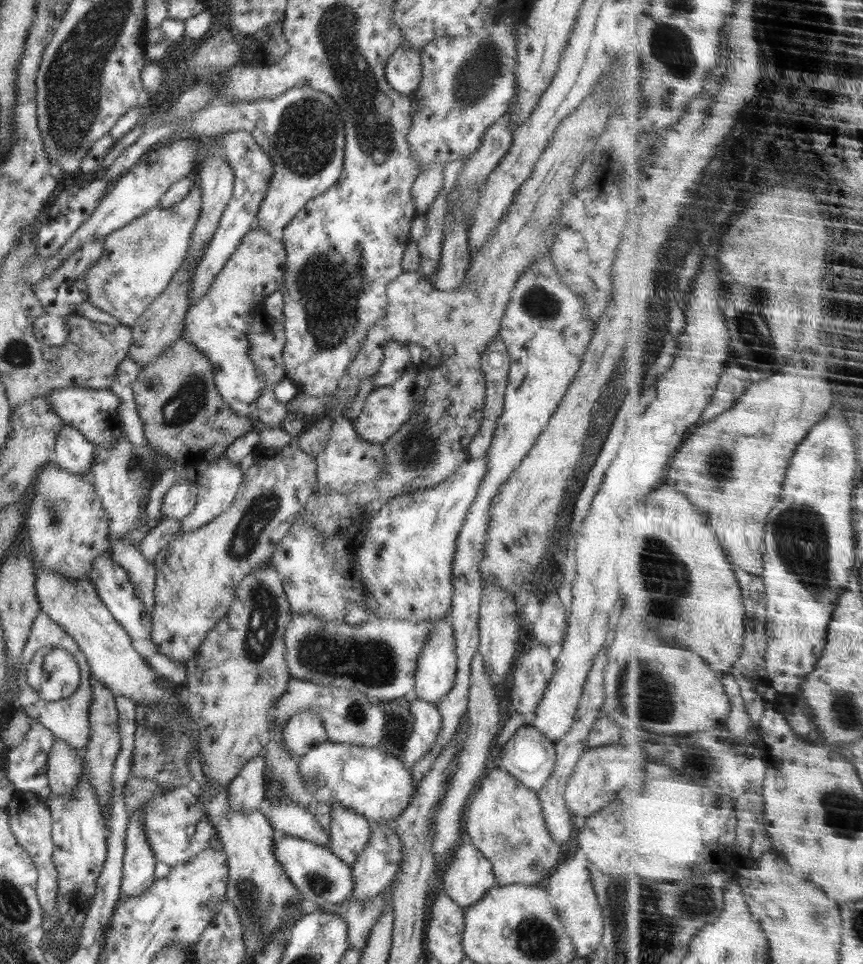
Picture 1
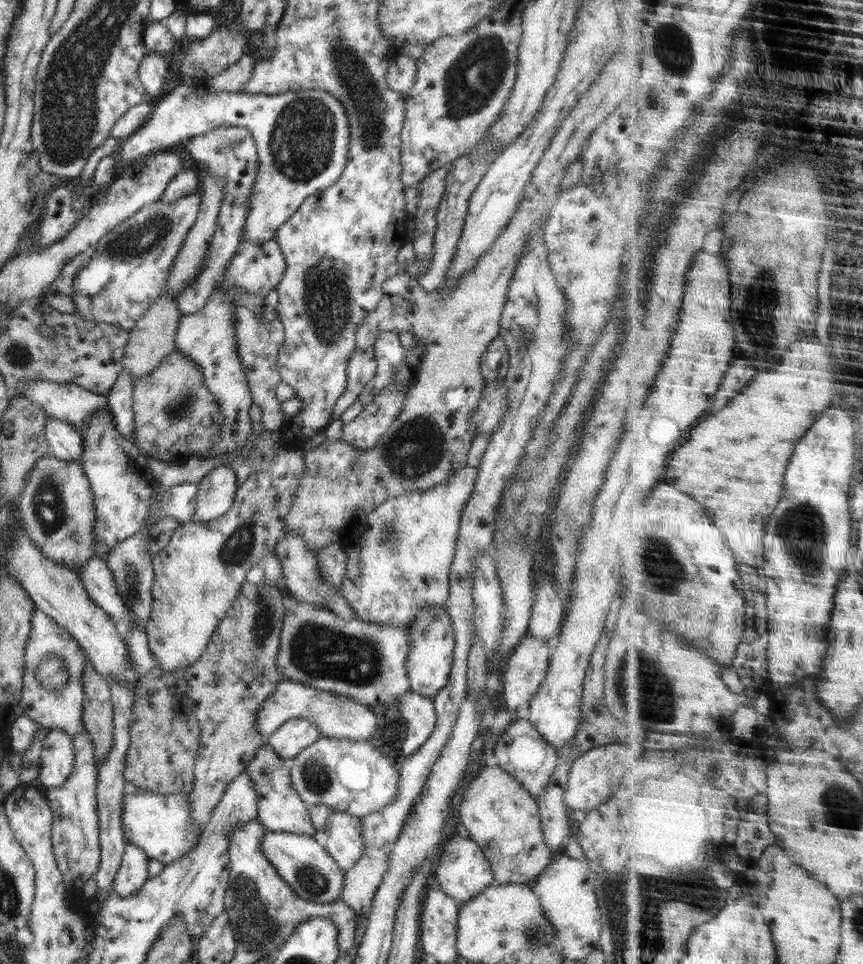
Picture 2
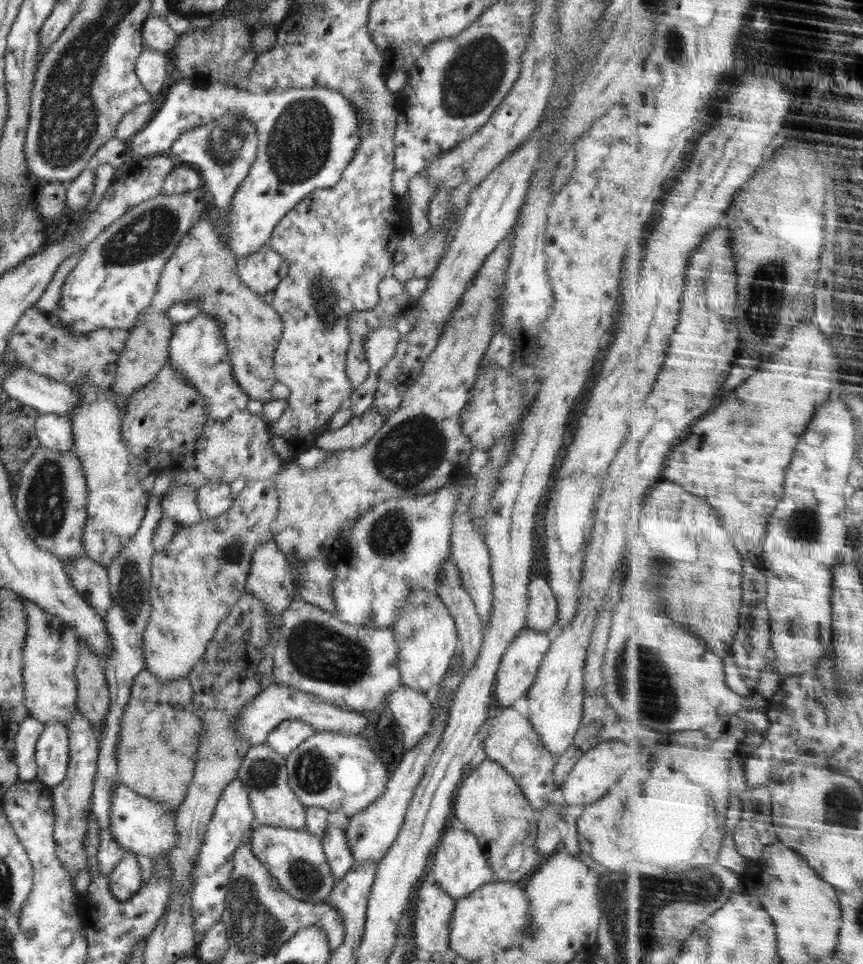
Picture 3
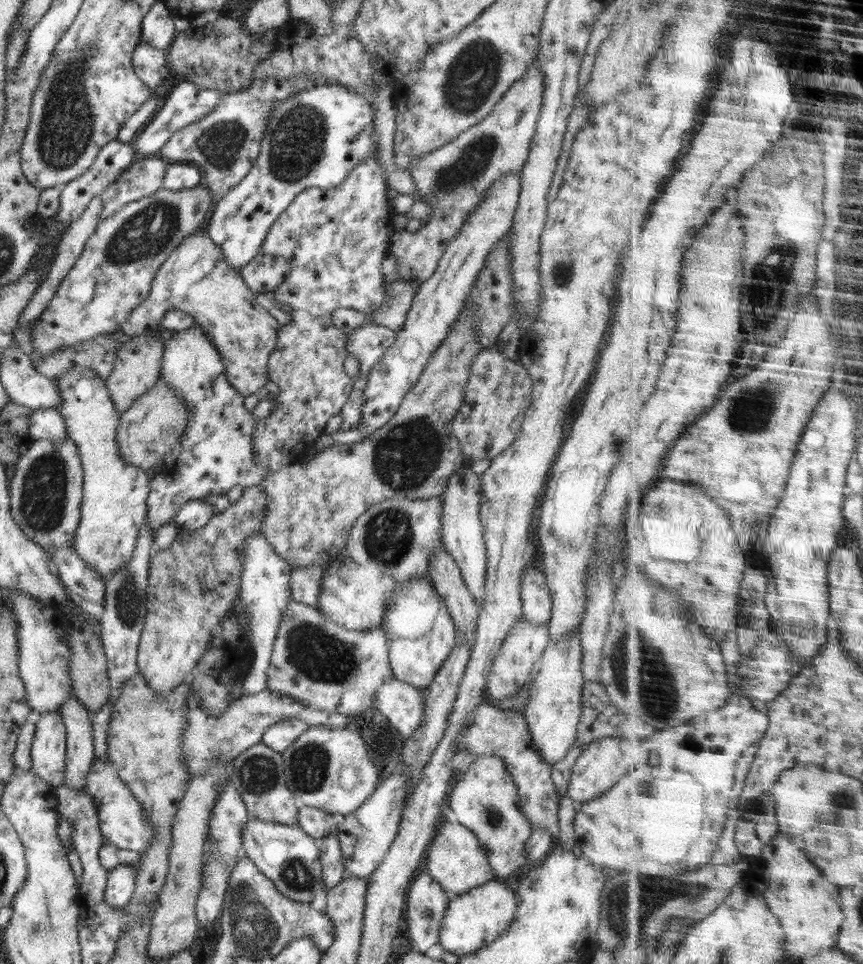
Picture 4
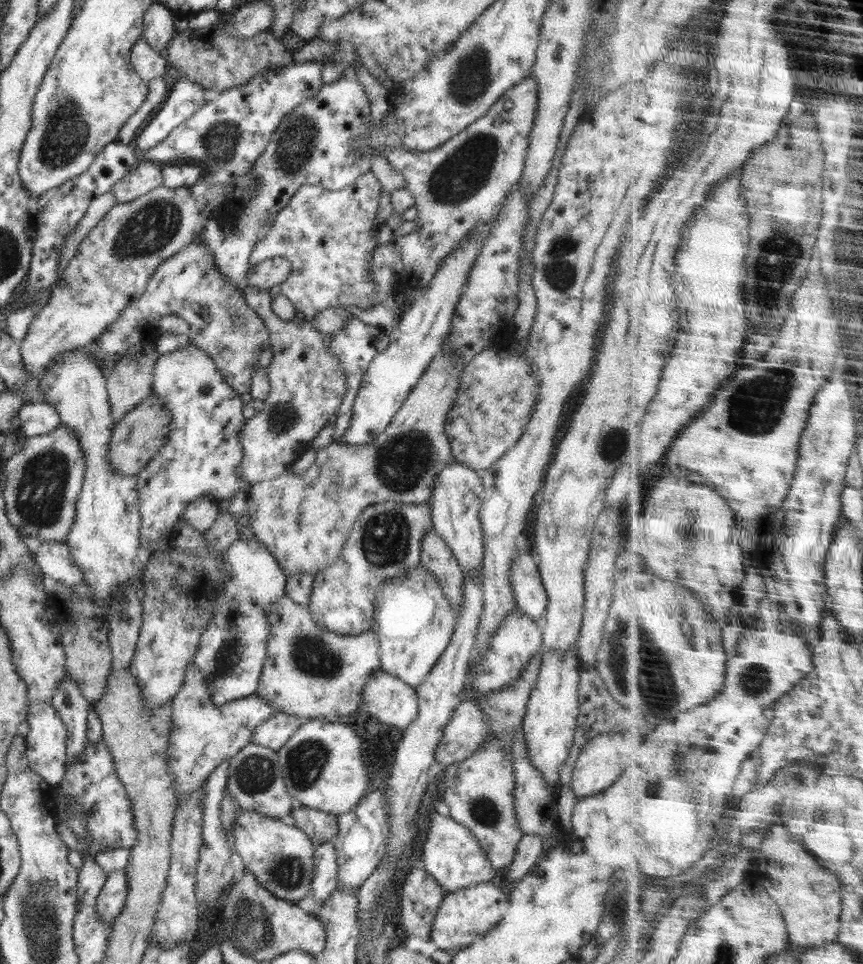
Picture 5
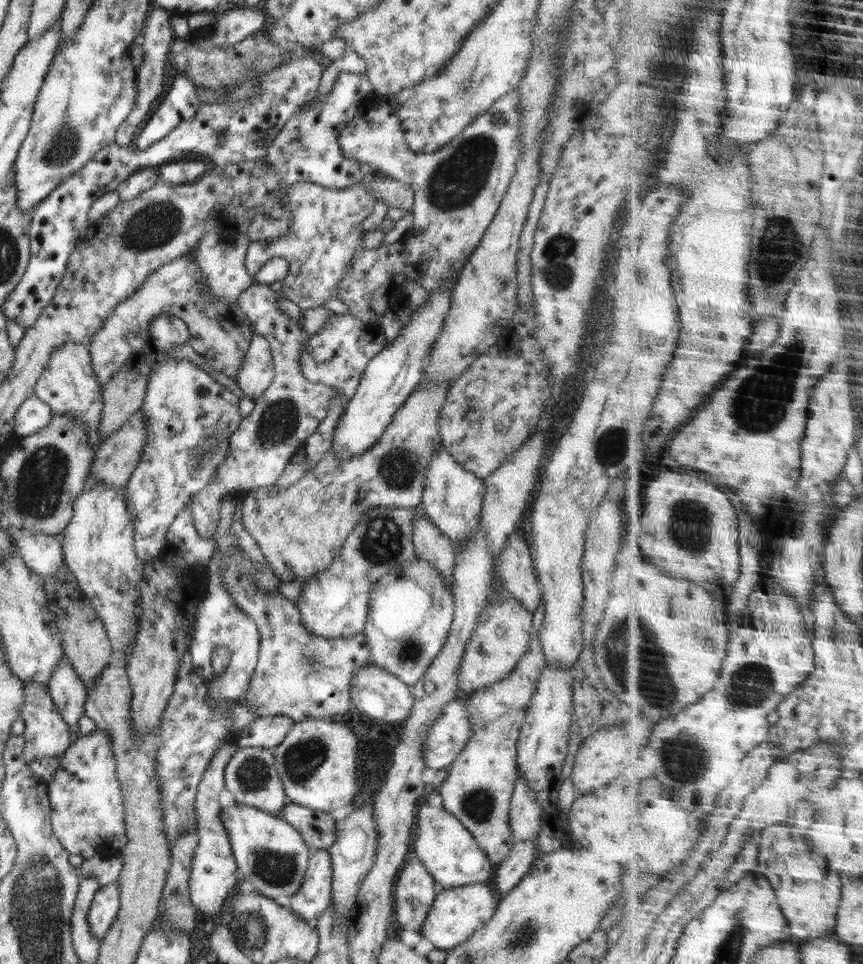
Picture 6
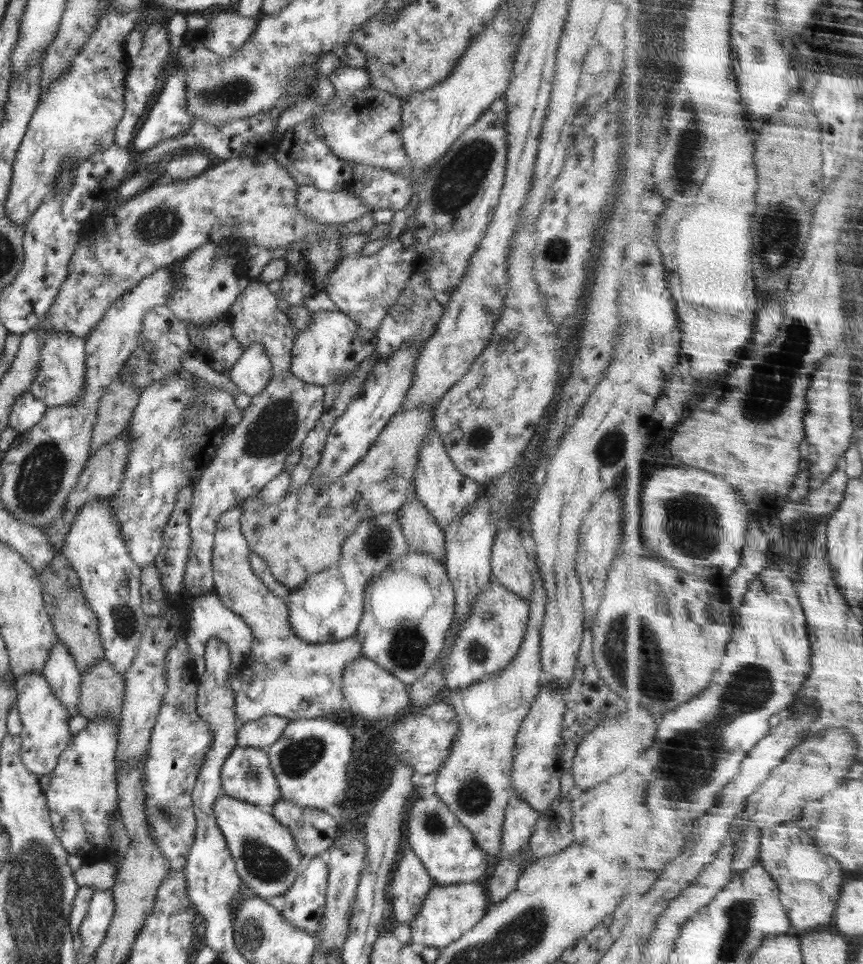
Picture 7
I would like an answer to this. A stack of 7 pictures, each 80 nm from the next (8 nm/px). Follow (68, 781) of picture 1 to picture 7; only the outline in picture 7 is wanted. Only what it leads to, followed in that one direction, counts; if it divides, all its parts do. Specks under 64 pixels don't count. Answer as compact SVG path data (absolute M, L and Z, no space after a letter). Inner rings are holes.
M26 673L21 677L15 677L14 681L18 694L16 709L23 726L22 732L19 734L21 738L21 761L31 773L38 776L49 775L57 765L62 751L71 742L68 714L66 714L64 706L59 705L58 698L42 674Z

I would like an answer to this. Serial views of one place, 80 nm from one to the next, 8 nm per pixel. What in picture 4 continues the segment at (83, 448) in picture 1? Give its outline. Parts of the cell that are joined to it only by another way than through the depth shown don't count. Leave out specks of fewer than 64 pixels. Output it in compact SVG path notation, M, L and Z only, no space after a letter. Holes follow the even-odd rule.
M53 408L31 409L28 434L32 440L44 439L50 444L68 437L64 418Z

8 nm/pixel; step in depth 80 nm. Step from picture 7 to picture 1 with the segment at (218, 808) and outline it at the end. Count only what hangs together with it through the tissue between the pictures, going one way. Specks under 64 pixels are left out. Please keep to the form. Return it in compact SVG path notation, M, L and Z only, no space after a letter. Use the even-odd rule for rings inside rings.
M277 835L273 840L274 857L282 865L286 876L292 881L304 900L311 900L319 907L340 904L351 898L354 888L352 869L329 848L300 837Z

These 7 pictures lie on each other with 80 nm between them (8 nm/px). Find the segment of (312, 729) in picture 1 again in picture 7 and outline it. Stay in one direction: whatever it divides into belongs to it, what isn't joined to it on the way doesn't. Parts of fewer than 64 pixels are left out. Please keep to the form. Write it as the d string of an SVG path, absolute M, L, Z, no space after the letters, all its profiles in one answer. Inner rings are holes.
M274 715L246 722L237 730L237 746L266 749L282 736L289 722Z

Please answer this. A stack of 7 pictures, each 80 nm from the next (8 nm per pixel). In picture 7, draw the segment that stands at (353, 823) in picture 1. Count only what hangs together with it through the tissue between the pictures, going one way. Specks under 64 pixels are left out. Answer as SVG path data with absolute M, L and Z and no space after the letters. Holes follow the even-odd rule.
M319 855L305 860L301 873L283 894L285 906L280 912L281 917L285 918L292 926L301 928L314 935L318 930L323 915L327 895L328 873L329 868L327 867L325 855Z

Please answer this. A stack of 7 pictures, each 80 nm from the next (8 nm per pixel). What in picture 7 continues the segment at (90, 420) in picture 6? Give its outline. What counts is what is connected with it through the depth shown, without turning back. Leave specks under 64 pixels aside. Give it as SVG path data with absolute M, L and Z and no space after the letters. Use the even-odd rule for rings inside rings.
M44 331L41 339L41 364L29 391L48 407L77 403L83 395L85 385L85 340L60 331Z

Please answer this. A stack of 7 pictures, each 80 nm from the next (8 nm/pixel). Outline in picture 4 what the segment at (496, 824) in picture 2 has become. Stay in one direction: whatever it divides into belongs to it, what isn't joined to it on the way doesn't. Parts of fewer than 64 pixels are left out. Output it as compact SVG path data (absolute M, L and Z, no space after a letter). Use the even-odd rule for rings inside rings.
M478 755L462 778L452 784L447 798L447 805L456 814L458 822L476 835L496 877L502 878L508 878L516 870L521 872L520 868L527 862L524 848L533 831L521 810L520 797L506 765L496 755Z

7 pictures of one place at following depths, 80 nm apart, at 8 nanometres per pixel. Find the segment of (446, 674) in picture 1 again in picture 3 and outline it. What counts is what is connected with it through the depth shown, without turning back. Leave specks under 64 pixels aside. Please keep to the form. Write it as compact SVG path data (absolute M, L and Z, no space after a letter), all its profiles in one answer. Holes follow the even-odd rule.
M412 592L402 606L402 615L392 626L398 639L398 670L401 681L410 688L431 695L449 672L455 654L460 649L456 626L443 602L430 592Z

